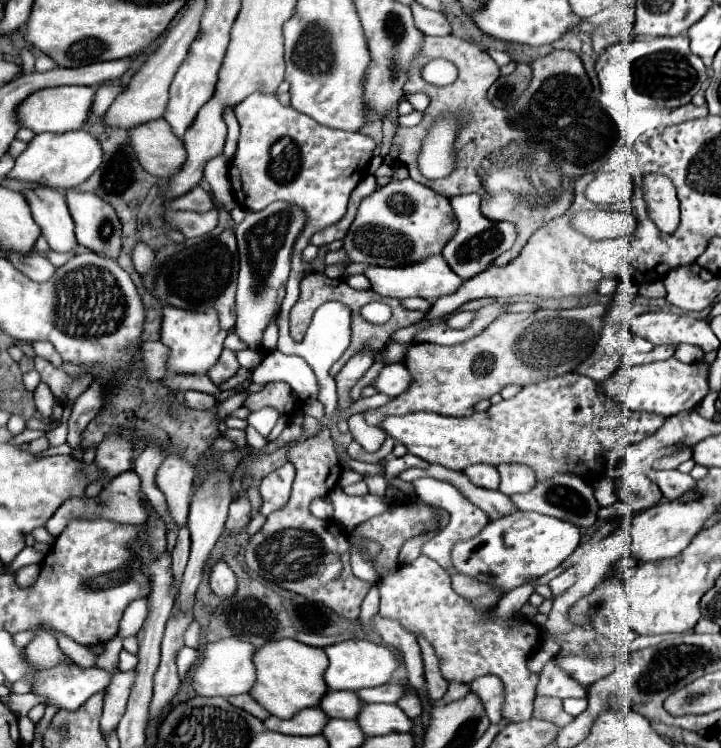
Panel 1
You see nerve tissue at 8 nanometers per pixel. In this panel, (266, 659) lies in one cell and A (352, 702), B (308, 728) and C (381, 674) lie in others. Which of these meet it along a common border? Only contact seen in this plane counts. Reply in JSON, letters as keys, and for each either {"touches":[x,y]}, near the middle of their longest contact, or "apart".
{"A":{"touches":[321,697]},"B":{"touches":[294,714]},"C":{"touches":[326,668]}}

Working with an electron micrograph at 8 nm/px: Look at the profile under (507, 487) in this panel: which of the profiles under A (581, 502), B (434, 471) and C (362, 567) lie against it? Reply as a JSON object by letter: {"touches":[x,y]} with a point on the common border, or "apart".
{"A":{"touches":[524,492]},"B":{"touches":[504,493]},"C":"apart"}

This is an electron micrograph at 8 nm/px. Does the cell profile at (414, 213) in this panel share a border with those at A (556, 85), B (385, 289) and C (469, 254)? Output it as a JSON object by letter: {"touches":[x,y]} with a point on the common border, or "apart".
{"A":{"touches":[429,187]},"B":{"touches":[406,265]},"C":{"touches":[457,225]}}

